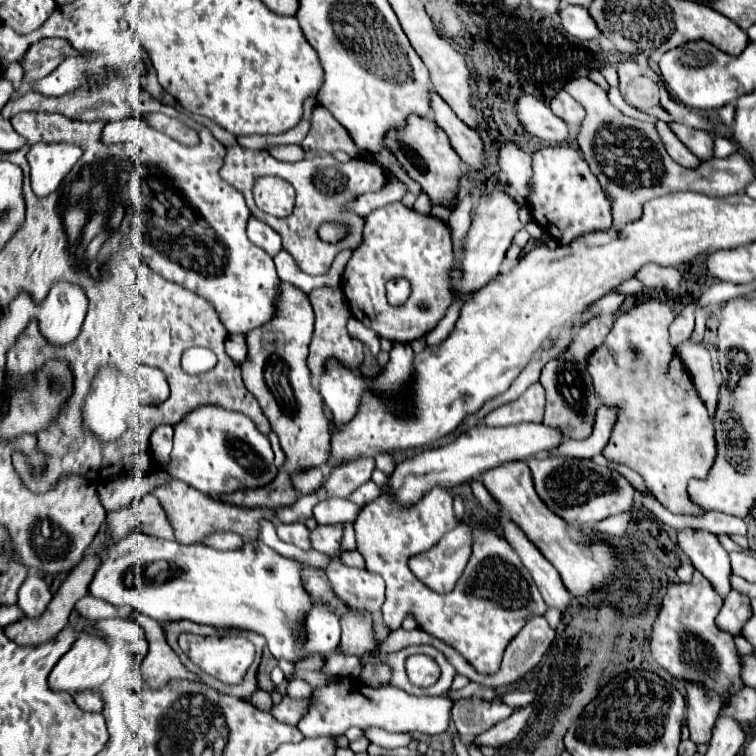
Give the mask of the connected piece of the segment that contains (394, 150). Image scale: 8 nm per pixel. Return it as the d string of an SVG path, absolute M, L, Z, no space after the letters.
M411 114L405 120L403 128L393 128L385 134L385 146L397 158L397 162L407 170L407 174L421 184L421 188L429 194L433 204L435 202L453 204L457 200L459 180L463 176L461 158L455 154L455 150L449 144L449 138L435 124L435 120Z

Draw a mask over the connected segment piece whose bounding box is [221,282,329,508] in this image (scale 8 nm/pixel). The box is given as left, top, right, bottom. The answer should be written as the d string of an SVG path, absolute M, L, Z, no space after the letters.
M281 284L281 306L277 316L247 334L249 356L241 366L243 382L247 390L259 402L263 414L269 418L273 432L279 436L281 448L287 456L285 466L279 470L277 478L261 488L237 490L221 498L223 504L235 504L245 508L283 508L295 502L295 490L291 488L289 474L295 470L305 470L321 466L329 460L329 420L325 418L323 396L315 390L307 366L309 342L311 342L315 322L313 308L309 306L309 296L295 286Z

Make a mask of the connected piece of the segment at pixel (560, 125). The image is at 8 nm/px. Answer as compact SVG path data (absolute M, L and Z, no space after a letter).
M521 94L515 106L517 118L529 134L545 142L561 142L569 136L567 124L561 118L557 118L543 100L531 94Z

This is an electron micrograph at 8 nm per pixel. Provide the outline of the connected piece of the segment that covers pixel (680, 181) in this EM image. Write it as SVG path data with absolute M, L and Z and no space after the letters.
M573 78L573 82L565 82L563 86L587 112L581 132L577 136L579 148L589 164L591 172L597 176L601 188L605 190L611 212L613 212L613 228L621 230L629 222L635 222L641 216L643 204L671 194L671 192L697 192L705 196L729 196L743 192L743 188L755 180L755 172L751 172L751 164L743 158L743 154L735 152L726 158L709 158L701 160L701 164L693 170L677 164L663 148L657 138L655 128L649 122L633 120L621 114L607 98L607 92L591 82L589 78Z

